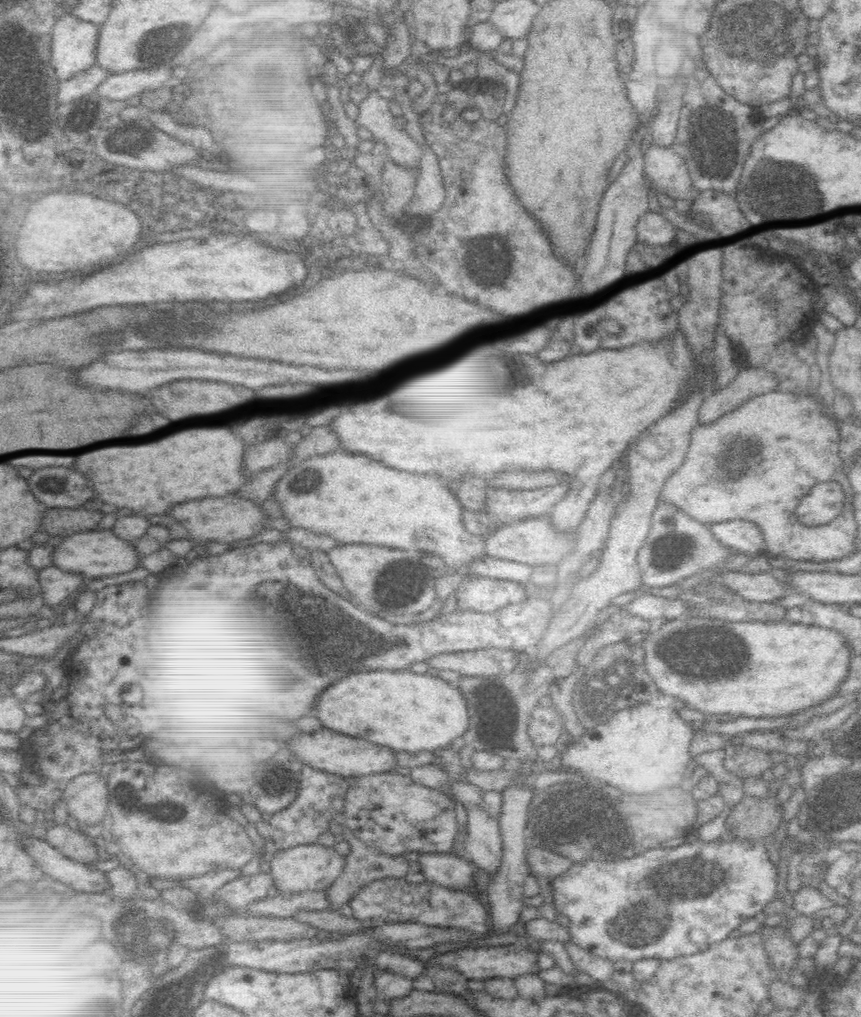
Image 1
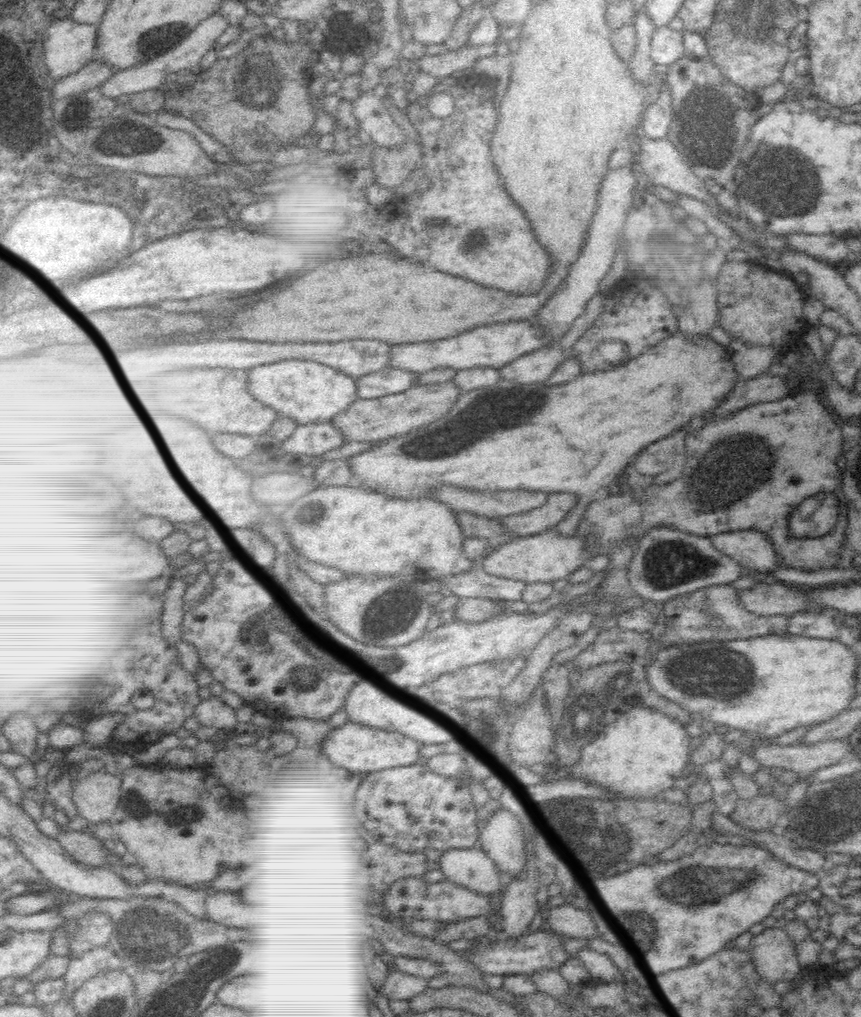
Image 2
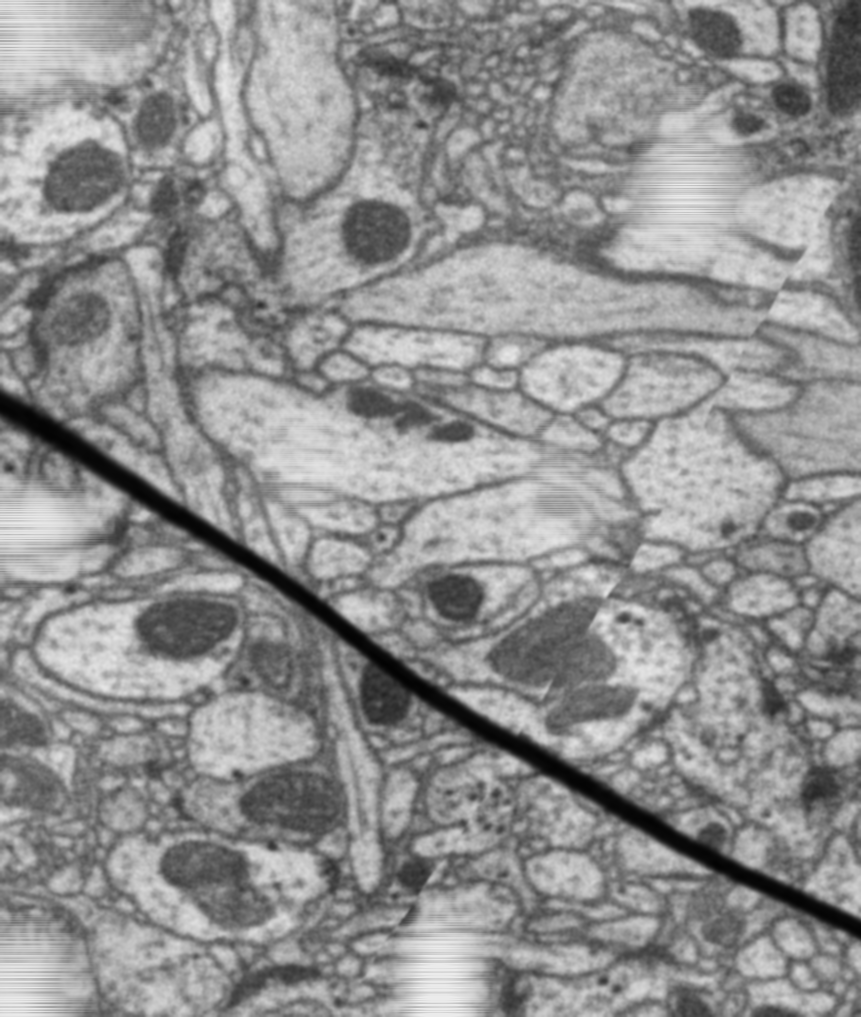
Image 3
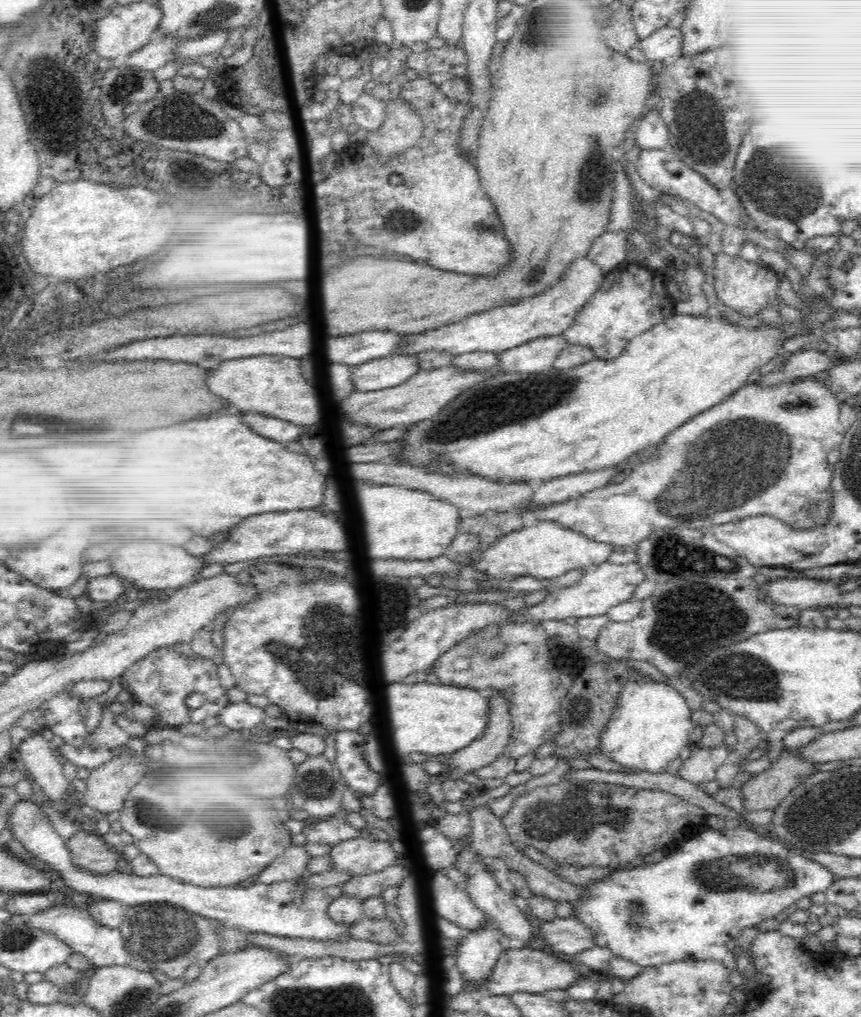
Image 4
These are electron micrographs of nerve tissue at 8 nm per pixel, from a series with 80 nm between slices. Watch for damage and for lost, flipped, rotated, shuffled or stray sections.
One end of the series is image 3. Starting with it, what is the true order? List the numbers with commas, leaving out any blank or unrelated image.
3, 1, 2, 4

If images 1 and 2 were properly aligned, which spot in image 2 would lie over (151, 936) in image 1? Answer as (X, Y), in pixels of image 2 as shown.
(157, 939)

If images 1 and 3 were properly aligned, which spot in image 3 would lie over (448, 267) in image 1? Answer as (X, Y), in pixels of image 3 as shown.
(423, 236)

